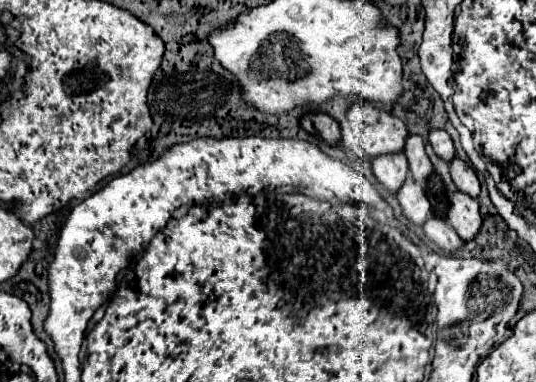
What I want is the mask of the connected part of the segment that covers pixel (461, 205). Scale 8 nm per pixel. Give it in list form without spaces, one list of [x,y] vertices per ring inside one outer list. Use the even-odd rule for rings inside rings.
[[[455,191],[449,201],[451,201],[449,211],[447,211],[449,223],[457,229],[457,233],[461,235],[463,241],[473,239],[473,235],[477,235],[477,231],[481,227],[481,215],[479,215],[477,199],[469,197],[467,193]]]

